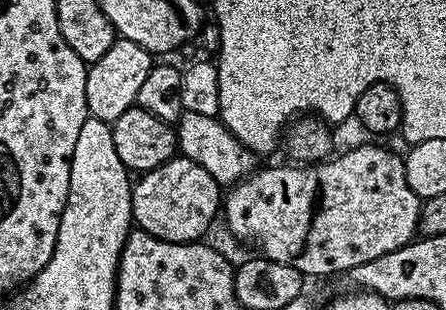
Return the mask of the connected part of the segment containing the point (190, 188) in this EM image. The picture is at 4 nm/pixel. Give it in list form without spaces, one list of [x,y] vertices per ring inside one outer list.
[[[175,156],[160,164],[155,170],[147,170],[141,175],[142,178],[133,183],[130,199],[132,200],[133,221],[137,229],[148,232],[165,242],[196,242],[205,239],[206,229],[214,222],[214,217],[219,217],[220,203],[224,194],[216,180],[192,159],[183,156]]]

